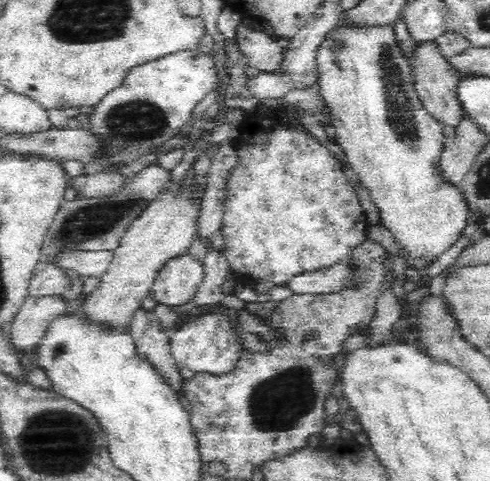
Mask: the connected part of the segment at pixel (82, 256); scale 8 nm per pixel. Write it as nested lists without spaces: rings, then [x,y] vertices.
[[[102,249],[100,251],[72,252],[64,259],[58,260],[57,265],[66,269],[75,269],[81,278],[102,277],[112,261],[113,250]]]

